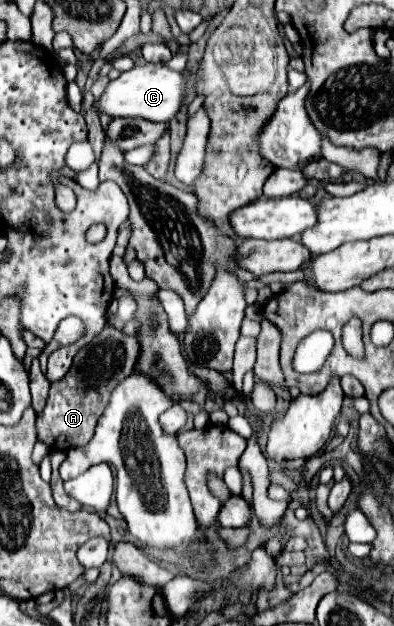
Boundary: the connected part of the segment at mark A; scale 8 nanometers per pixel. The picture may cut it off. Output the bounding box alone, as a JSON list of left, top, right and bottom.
[37,330,141,450]

